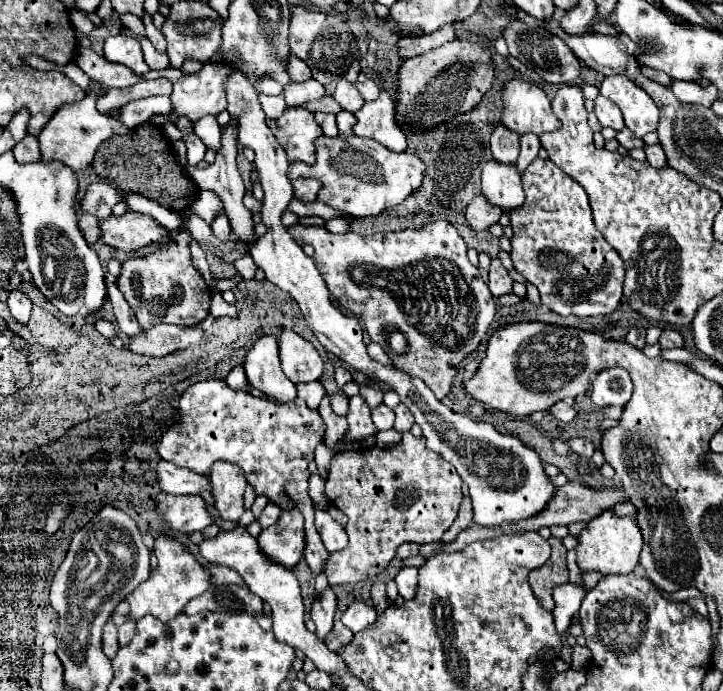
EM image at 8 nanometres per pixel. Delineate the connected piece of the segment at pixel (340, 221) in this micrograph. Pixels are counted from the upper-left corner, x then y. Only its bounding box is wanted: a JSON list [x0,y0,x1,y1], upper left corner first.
[325,218,351,234]

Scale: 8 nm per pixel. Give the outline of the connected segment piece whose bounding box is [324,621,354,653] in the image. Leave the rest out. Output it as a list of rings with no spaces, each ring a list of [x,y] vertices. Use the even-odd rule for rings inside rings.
[[[334,621],[334,629],[328,633],[326,637],[326,647],[334,653],[340,653],[340,649],[344,649],[344,645],[348,645],[348,641],[352,641],[352,631],[342,623],[342,621]]]

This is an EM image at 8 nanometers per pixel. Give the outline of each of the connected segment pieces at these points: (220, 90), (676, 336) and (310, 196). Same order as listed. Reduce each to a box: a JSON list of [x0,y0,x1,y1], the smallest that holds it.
[[170,61,232,121],[660,329,684,349],[292,179,320,201]]

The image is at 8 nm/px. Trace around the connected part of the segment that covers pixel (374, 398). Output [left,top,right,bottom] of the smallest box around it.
[360,385,384,407]

